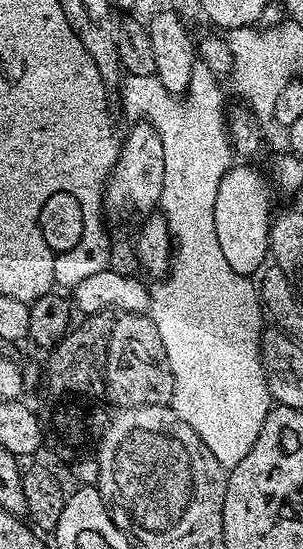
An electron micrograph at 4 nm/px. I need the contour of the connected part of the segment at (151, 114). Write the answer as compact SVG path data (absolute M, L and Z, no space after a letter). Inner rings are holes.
M198 64L193 70L187 97L184 99L184 101L186 100L185 103L181 103L182 99L178 95L167 92L167 88L163 88L163 84L158 80L156 74L151 76L128 75L123 82L123 91L125 90L127 101L141 102L140 117L144 121L150 122L155 128L155 132L159 132L159 140L165 142L166 180L163 191L163 214L164 217L169 219L169 231L173 233L175 253L171 263L171 276L158 281L161 283L157 287L155 285L152 287L151 317L159 328L159 340L163 340L163 348L167 352L167 360L173 373L171 409L177 413L179 420L183 420L187 424L191 424L191 428L195 428L199 440L203 440L203 444L207 444L207 448L211 448L211 456L215 456L215 460L219 460L221 466L232 468L239 464L239 460L243 460L243 456L247 456L247 452L251 452L251 448L259 436L259 428L263 428L263 420L267 420L269 415L271 399L269 389L267 388L267 380L265 379L265 369L261 363L261 336L263 333L263 325L261 326L261 314L263 318L261 295L252 277L237 274L231 268L231 264L227 264L227 259L225 259L222 250L219 248L219 236L215 236L215 196L219 192L219 180L223 180L223 176L227 173L229 167L234 165L235 151L231 145L230 129L227 125L227 112L225 116L225 98L221 95L220 84L213 78L216 78L214 71L204 64Z

